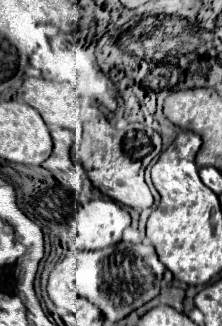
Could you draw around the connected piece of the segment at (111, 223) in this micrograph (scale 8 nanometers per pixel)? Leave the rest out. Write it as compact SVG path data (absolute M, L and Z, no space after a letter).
M90 200L76 214L76 242L84 250L102 250L118 244L124 228L130 226L130 214L114 200Z

